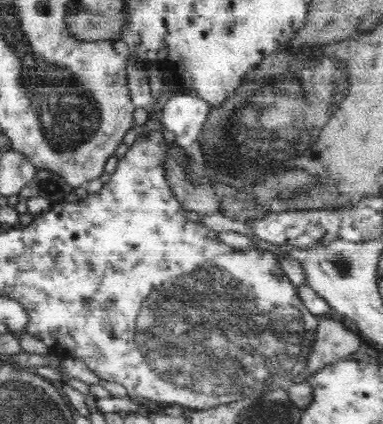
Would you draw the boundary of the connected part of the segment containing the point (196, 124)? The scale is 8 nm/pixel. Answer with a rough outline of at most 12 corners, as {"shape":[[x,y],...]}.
{"shape":[[179,90],[161,109],[167,136],[182,148],[198,141],[210,104]]}

